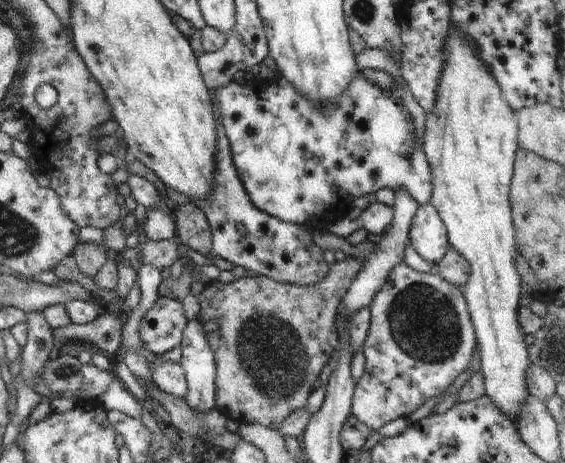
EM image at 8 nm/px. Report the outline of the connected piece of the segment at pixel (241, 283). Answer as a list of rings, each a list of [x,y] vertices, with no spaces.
[[[348,255],[344,260],[336,261],[329,265],[329,273],[320,282],[310,285],[309,287],[296,286],[290,283],[279,283],[260,275],[241,277],[229,283],[214,280],[205,285],[203,290],[197,295],[198,302],[200,303],[198,316],[202,323],[208,322],[211,318],[216,318],[220,325],[220,330],[214,331],[208,336],[207,343],[213,351],[215,360],[215,407],[226,418],[232,419],[238,422],[238,424],[258,423],[266,428],[276,429],[278,431],[287,416],[290,416],[295,410],[307,406],[308,397],[311,395],[311,392],[315,390],[314,382],[318,380],[322,368],[324,368],[326,364],[329,364],[335,347],[339,346],[339,334],[334,322],[336,308],[343,299],[343,296],[347,293],[352,282],[354,282],[356,276],[358,276],[364,263],[365,259]]]

